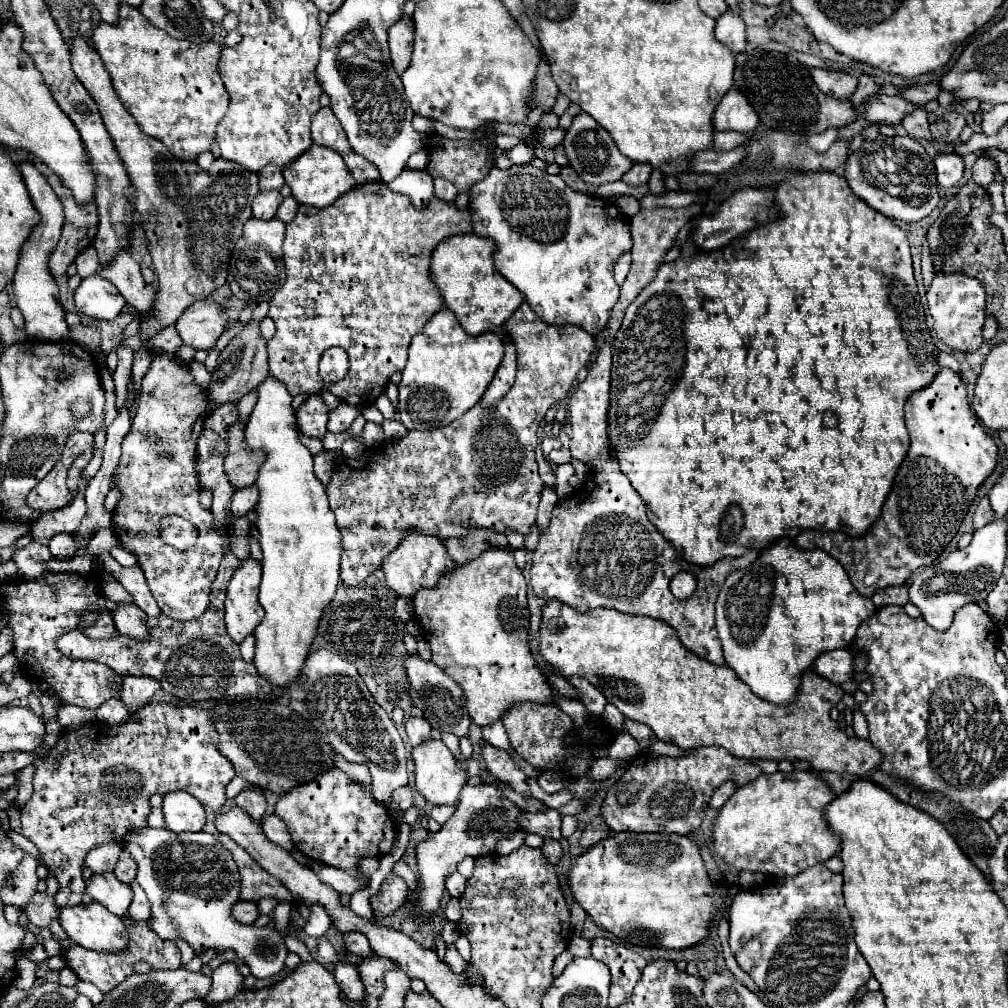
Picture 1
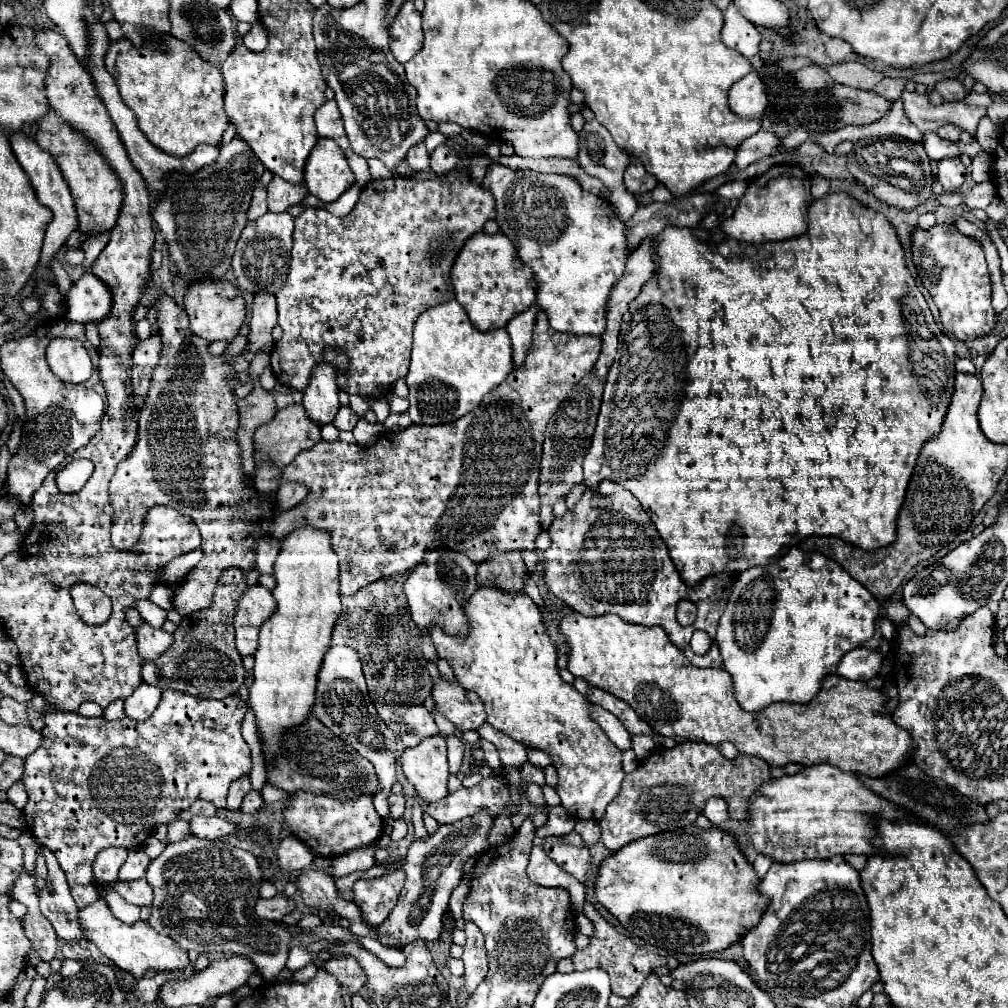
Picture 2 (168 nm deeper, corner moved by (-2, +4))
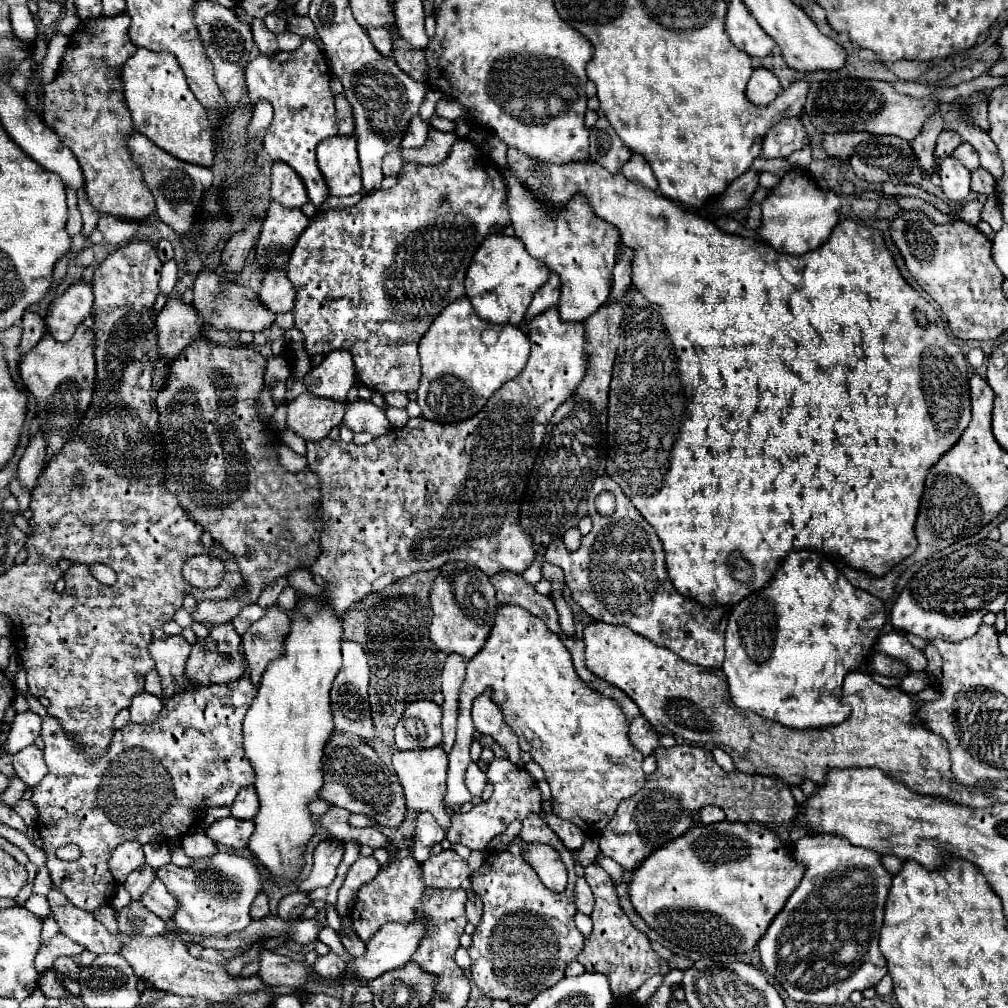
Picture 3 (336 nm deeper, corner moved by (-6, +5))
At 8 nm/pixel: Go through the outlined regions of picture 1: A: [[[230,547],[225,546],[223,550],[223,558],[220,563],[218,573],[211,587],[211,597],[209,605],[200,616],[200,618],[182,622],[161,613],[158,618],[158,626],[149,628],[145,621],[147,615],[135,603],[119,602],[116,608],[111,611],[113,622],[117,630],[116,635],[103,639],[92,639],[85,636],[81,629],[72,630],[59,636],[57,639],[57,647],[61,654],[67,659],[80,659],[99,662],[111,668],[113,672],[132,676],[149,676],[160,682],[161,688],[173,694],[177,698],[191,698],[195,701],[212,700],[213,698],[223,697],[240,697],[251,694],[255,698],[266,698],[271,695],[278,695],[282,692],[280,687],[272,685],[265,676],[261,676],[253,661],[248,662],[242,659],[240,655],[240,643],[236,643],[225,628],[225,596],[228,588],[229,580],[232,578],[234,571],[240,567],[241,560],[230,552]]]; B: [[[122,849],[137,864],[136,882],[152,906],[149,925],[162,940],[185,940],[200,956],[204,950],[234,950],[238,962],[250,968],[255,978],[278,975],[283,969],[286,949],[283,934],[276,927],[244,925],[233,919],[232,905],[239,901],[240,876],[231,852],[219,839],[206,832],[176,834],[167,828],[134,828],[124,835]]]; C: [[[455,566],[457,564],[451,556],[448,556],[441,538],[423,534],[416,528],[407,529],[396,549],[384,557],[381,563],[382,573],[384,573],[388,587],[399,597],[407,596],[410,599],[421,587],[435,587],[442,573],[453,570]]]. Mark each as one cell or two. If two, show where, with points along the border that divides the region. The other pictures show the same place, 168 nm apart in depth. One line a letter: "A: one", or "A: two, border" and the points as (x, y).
A: two, border (151, 629), (144, 639), (137, 639), (130, 635), (117, 633)
B: one
C: one

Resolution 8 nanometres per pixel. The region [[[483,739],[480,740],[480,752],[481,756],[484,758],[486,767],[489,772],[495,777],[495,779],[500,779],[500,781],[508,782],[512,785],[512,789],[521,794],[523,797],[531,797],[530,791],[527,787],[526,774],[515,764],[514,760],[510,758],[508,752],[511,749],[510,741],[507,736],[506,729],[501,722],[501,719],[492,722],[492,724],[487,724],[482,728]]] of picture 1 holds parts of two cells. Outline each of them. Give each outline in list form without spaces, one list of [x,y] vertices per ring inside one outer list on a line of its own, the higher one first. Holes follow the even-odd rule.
[[[501,719],[484,726],[482,728],[482,736],[485,742],[492,744],[492,746],[496,746],[496,748],[501,748],[506,751],[510,751],[511,749],[510,741]]]
[[[482,739],[480,740],[480,752],[486,763],[485,766],[496,780],[500,779],[500,781],[508,782],[512,785],[512,789],[525,798],[531,797],[526,782],[528,777],[510,758],[509,751],[496,748],[496,746],[492,746],[492,744],[488,744]]]

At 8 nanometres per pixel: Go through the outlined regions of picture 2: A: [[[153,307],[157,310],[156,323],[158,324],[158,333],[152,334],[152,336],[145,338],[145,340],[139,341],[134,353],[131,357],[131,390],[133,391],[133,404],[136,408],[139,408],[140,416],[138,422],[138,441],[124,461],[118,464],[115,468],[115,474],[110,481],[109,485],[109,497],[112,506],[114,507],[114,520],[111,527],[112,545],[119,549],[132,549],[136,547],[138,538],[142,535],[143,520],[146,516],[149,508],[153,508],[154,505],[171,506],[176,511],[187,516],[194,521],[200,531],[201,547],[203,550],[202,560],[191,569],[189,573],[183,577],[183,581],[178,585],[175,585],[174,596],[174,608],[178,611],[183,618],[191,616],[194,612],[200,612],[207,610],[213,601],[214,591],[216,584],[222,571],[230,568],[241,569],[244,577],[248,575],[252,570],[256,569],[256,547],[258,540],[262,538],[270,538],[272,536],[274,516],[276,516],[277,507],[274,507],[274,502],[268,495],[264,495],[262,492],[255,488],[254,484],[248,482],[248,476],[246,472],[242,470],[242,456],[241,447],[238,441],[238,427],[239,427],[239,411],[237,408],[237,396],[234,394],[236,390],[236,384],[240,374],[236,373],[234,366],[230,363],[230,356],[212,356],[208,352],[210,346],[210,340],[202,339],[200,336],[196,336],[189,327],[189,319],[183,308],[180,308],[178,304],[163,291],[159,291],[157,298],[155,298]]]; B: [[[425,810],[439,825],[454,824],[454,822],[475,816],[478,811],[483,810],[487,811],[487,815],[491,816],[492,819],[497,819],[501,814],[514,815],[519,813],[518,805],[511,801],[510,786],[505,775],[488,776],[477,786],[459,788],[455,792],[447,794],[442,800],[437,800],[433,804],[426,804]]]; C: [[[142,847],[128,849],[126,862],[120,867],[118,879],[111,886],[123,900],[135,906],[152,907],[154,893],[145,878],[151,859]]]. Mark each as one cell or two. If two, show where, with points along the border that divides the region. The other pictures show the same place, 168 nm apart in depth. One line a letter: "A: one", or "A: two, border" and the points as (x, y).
A: two, border (157, 334), (160, 336), (162, 343), (160, 357), (153, 369), (148, 391), (139, 408)
B: one
C: two, border (144, 877), (131, 881), (118, 879)

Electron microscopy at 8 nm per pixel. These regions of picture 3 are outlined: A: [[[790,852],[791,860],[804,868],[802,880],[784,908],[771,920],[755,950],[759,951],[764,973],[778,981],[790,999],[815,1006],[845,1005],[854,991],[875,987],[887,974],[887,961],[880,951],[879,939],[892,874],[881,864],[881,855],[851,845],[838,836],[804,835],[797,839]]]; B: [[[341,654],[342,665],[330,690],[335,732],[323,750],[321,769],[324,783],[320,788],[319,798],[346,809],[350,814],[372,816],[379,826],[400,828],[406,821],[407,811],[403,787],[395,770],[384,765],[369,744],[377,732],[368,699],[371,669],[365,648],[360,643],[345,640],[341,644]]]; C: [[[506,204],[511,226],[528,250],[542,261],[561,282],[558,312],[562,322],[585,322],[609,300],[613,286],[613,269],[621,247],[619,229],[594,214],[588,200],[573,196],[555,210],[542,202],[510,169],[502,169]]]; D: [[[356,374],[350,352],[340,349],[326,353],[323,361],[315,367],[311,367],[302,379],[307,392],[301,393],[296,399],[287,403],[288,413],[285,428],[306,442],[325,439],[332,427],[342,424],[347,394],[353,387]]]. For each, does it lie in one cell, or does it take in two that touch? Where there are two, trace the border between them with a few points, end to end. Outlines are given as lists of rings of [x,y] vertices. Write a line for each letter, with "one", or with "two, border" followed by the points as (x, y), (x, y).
A: one
B: two, border (335, 732), (341, 731), (351, 734), (368, 742)
C: one
D: two, border (307, 392), (331, 398), (338, 402), (346, 402)

